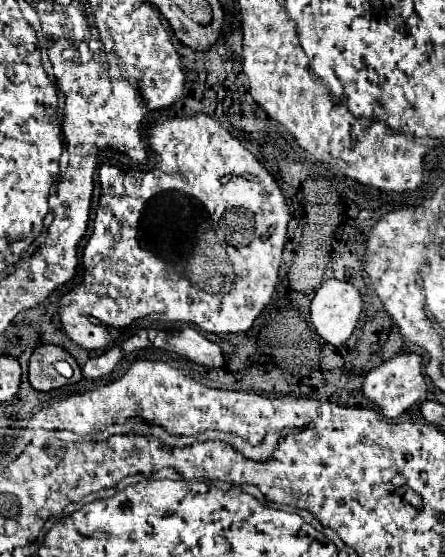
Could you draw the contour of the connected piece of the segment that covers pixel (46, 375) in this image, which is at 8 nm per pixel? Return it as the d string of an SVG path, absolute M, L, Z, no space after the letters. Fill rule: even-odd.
M43 344L43 346L39 346L39 348L33 350L31 360L29 360L29 382L31 382L31 386L35 390L47 392L47 390L53 390L53 388L61 388L61 386L67 386L67 384L75 384L81 378L83 378L81 376L81 368L73 360L73 356L69 352L65 352L61 346ZM57 360L67 360L73 366L73 370L75 370L73 378L63 378L53 368L53 364Z

